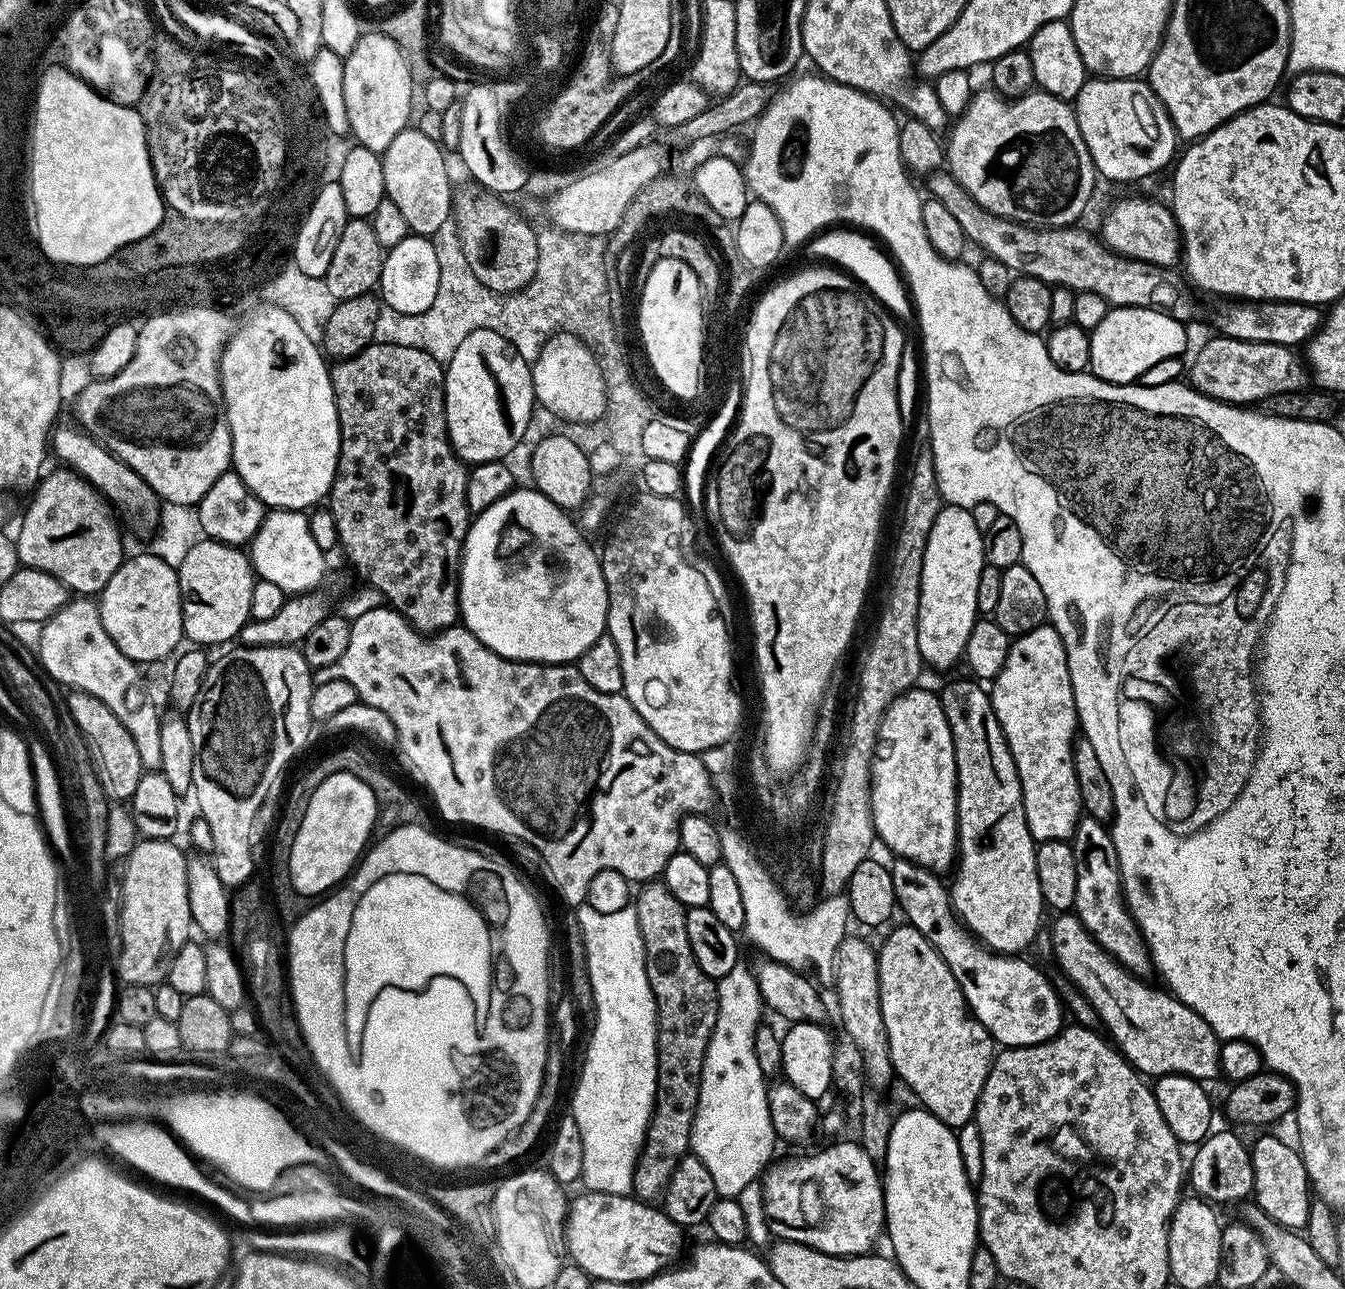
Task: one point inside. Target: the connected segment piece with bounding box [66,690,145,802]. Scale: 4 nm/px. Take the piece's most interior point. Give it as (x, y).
(112, 753)

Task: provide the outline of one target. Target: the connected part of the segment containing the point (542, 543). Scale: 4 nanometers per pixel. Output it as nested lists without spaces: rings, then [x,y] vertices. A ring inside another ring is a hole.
[[[517,487],[502,498],[498,498],[498,502],[494,502],[494,506],[475,513],[474,519],[469,523],[468,533],[464,539],[464,550],[460,554],[458,565],[459,619],[462,621],[463,627],[468,628],[470,634],[474,634],[474,638],[478,638],[478,642],[482,642],[490,650],[494,650],[494,654],[507,660],[524,660],[527,664],[572,664],[579,661],[587,648],[594,646],[594,642],[599,636],[605,635],[608,627],[608,587],[604,581],[597,549],[592,549],[584,541],[577,521],[573,517],[572,521],[568,517],[571,515],[565,509],[550,502],[550,498],[536,491],[535,487],[527,487]]]

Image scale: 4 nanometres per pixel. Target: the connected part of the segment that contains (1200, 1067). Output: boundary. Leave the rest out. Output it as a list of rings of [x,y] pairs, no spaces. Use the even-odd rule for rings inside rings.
[[[1060,914],[1057,915],[1055,919],[1056,921],[1052,924],[1052,952],[1056,955],[1057,966],[1064,971],[1064,973],[1062,973],[1063,979],[1071,982],[1073,986],[1088,999],[1090,1006],[1098,1014],[1101,1025],[1103,1025],[1105,1029],[1108,1027],[1109,1033],[1107,1032],[1107,1035],[1110,1037],[1112,1043],[1120,1049],[1121,1054],[1128,1059],[1128,1063],[1131,1064],[1137,1072],[1148,1078],[1159,1078],[1166,1075],[1184,1075],[1189,1076],[1190,1079],[1199,1080],[1201,1082],[1209,1082],[1208,1080],[1212,1080],[1215,1076],[1219,1077],[1221,1075],[1220,1046],[1222,1041],[1220,1037],[1214,1034],[1214,1030],[1208,1025],[1206,1018],[1202,1018],[1194,1010],[1190,1010],[1190,1006],[1186,1006],[1177,996],[1173,996],[1171,992],[1165,990],[1163,987],[1160,987],[1161,989],[1151,988],[1151,986],[1147,984],[1149,982],[1147,979],[1135,976],[1132,972],[1127,972],[1127,970],[1085,930],[1082,926],[1082,922],[1075,914]]]

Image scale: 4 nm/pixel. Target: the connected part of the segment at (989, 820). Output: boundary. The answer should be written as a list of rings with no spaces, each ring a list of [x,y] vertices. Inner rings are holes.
[[[967,679],[968,680],[956,680],[953,682],[953,684],[946,685],[944,689],[939,689],[938,692],[940,705],[942,706],[942,710],[946,714],[946,722],[948,723],[950,730],[952,731],[952,741],[954,742],[954,758],[956,759],[956,839],[958,841],[958,859],[954,865],[954,873],[956,872],[956,877],[953,878],[952,884],[950,880],[952,909],[955,910],[956,915],[959,916],[961,924],[963,924],[964,927],[967,928],[968,931],[971,932],[972,935],[975,936],[976,939],[984,945],[984,947],[990,948],[993,952],[998,952],[1001,954],[1024,954],[1027,953],[1024,951],[1026,951],[1027,948],[1035,942],[1036,935],[1038,935],[1040,932],[1040,915],[1042,915],[1043,912],[1046,912],[1046,905],[1044,903],[1044,899],[1042,898],[1042,886],[1038,886],[1038,870],[1036,869],[1037,841],[1033,840],[1032,835],[1030,834],[1030,826],[1026,822],[1026,810],[1024,809],[1024,799],[1022,798],[1022,786],[1020,785],[1020,779],[1018,778],[1018,770],[1014,766],[1014,758],[1010,754],[1008,743],[1006,742],[1006,738],[1004,737],[1004,731],[1002,730],[1002,726],[1000,725],[998,718],[996,717],[996,711],[994,710],[994,706],[992,705],[992,698],[989,689],[985,687],[983,683],[977,682],[975,679]]]

